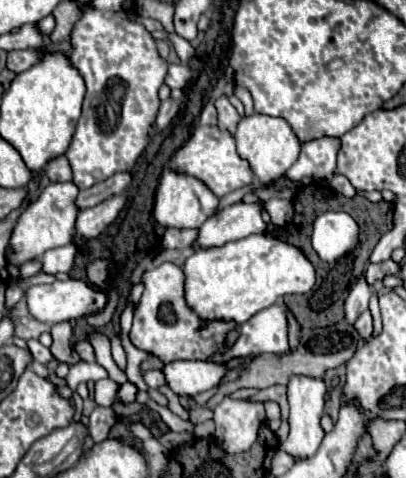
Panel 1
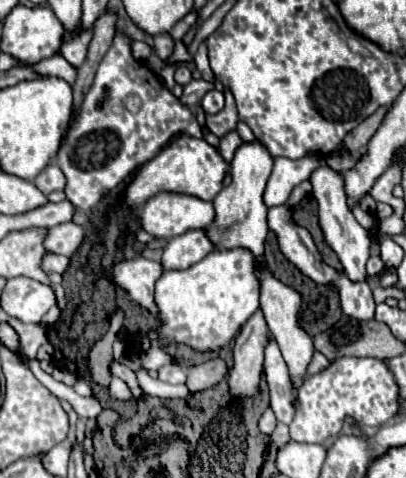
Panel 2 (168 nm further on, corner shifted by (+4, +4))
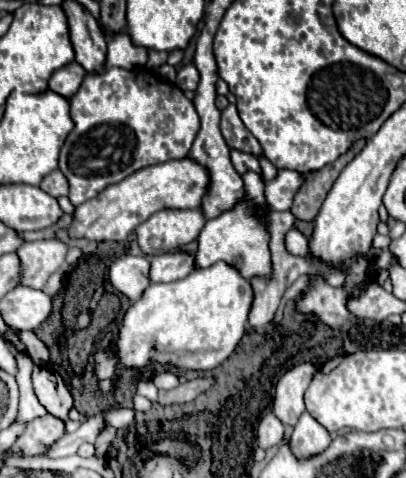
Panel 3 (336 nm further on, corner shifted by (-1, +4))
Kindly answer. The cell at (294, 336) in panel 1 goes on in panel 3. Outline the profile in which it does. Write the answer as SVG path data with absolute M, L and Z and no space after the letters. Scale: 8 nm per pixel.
M248 170L244 176L244 198L240 198L234 208L222 212L220 216L206 222L198 236L198 252L196 252L196 268L212 266L220 260L232 264L244 278L272 278L272 252L270 252L270 232L264 222L264 212L270 212L264 188L266 182L262 174Z

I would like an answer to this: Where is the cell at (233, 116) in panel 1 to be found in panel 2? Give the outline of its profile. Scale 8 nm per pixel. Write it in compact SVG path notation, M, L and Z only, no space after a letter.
M229 132L225 138L221 138L219 152L227 160L227 164L231 164L231 156L235 154L235 148L239 148L239 144L243 144L243 142L241 142L241 138L239 138L237 132Z

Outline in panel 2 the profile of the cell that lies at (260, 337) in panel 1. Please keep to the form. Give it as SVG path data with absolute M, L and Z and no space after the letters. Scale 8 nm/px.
M271 338L265 348L265 374L271 392L271 410L277 420L283 424L291 424L295 416L295 386L291 374L287 372L287 364L279 352L277 342Z

